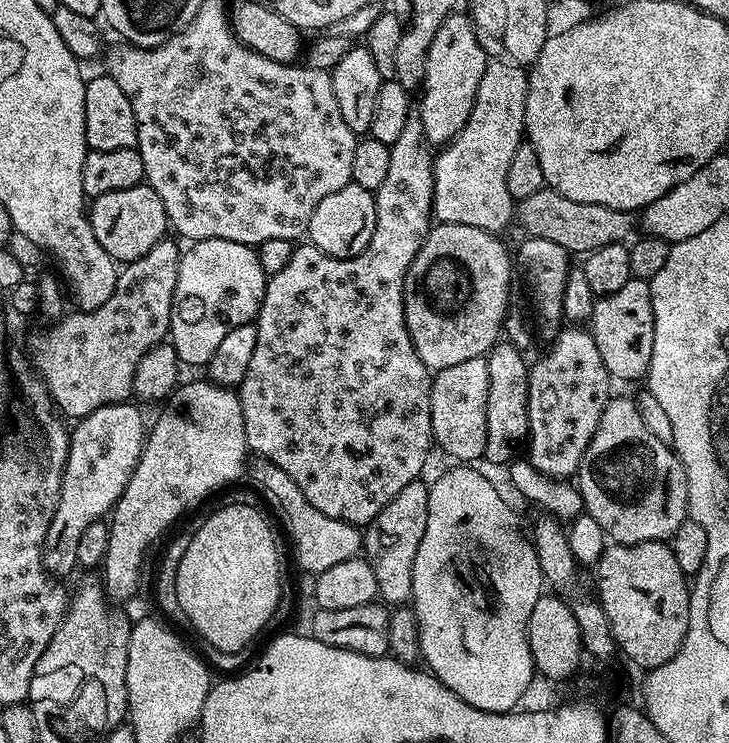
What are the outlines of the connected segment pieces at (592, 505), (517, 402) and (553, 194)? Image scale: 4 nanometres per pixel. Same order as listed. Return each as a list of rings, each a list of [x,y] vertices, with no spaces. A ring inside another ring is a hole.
[[[631,395],[609,399],[606,410],[602,410],[598,430],[594,430],[594,438],[590,438],[590,446],[586,446],[586,454],[578,469],[578,487],[584,512],[598,522],[609,541],[617,544],[671,541],[674,530],[689,519],[688,479],[680,457],[670,447],[669,441],[650,434],[650,426],[642,422],[642,414]]]
[[[498,342],[488,353],[490,390],[486,398],[486,446],[483,459],[492,464],[507,465],[517,459],[516,447],[528,438],[528,370],[525,353],[513,344]]]
[[[545,186],[538,190],[538,194],[530,194],[530,198],[519,201],[518,224],[519,220],[529,237],[537,236],[558,242],[570,254],[587,254],[602,246],[627,241],[632,227],[635,229],[638,224],[637,217],[631,212],[590,202],[574,202],[574,198],[566,198],[566,194],[557,192],[551,186]]]

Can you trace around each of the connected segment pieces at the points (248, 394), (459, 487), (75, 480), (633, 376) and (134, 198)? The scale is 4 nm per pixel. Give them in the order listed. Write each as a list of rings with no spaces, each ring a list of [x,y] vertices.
[[[414,106],[410,110],[410,114],[406,118],[406,126],[402,130],[402,135],[390,145],[390,166],[386,173],[386,178],[382,182],[382,186],[378,186],[375,190],[376,198],[376,229],[370,238],[370,242],[366,246],[366,250],[362,250],[362,254],[351,256],[345,260],[334,260],[326,258],[322,250],[318,250],[310,242],[301,243],[299,246],[293,247],[290,254],[290,262],[286,262],[286,266],[282,266],[282,270],[271,273],[267,277],[266,287],[264,289],[264,297],[260,303],[260,311],[254,321],[258,330],[258,346],[254,346],[254,358],[250,358],[250,370],[246,370],[246,378],[242,378],[238,395],[240,397],[240,405],[242,406],[242,422],[244,423],[244,440],[247,442],[249,449],[255,455],[266,458],[270,462],[274,462],[278,466],[282,466],[282,470],[286,470],[286,474],[290,474],[290,478],[294,478],[294,482],[298,482],[298,490],[302,490],[302,494],[306,494],[306,502],[310,502],[310,506],[314,506],[314,510],[322,510],[322,514],[326,514],[326,518],[338,518],[347,524],[355,524],[357,526],[367,526],[370,521],[376,517],[391,502],[398,494],[398,490],[402,490],[402,486],[406,486],[406,482],[414,482],[421,475],[420,471],[424,468],[424,463],[428,460],[428,451],[434,448],[432,439],[432,378],[433,373],[422,362],[422,358],[418,356],[414,348],[414,342],[408,333],[408,326],[404,321],[404,279],[410,270],[410,262],[414,262],[414,258],[418,254],[418,250],[422,250],[422,242],[426,242],[429,232],[434,227],[434,207],[432,199],[434,198],[434,159],[433,145],[429,144],[426,138],[426,130],[422,130],[422,110],[419,106]]]
[[[452,466],[449,472],[444,472],[436,481],[431,481],[428,490],[428,513],[426,514],[426,534],[422,534],[422,542],[418,546],[418,554],[414,558],[414,586],[410,607],[416,614],[416,624],[420,634],[420,656],[425,660],[427,671],[437,676],[445,686],[462,702],[470,702],[480,710],[487,712],[511,712],[516,704],[528,692],[532,684],[532,676],[536,672],[536,664],[532,660],[530,642],[528,641],[528,623],[530,614],[534,611],[534,602],[545,591],[546,581],[540,572],[536,549],[529,537],[520,529],[520,520],[512,513],[510,505],[504,501],[504,496],[483,476],[475,472],[472,466]]]
[[[121,402],[102,406],[83,417],[76,429],[71,429],[62,490],[44,543],[44,569],[57,578],[77,571],[78,541],[82,539],[83,531],[86,526],[104,520],[111,513],[140,460],[146,424],[144,428],[144,416],[132,404],[136,405]]]
[[[628,280],[622,290],[614,290],[608,296],[597,299],[590,317],[590,331],[602,360],[606,362],[609,377],[616,380],[640,380],[648,375],[650,358],[654,354],[654,302],[652,301],[652,286],[647,280]]]
[[[146,182],[135,184],[126,190],[110,190],[110,194],[95,197],[90,204],[88,221],[92,223],[94,238],[98,238],[102,250],[106,250],[106,254],[110,254],[113,260],[124,266],[133,264],[138,258],[154,250],[157,242],[165,239],[167,232],[164,231],[169,231],[170,228],[168,215],[162,206],[162,198],[158,198],[158,194]]]

